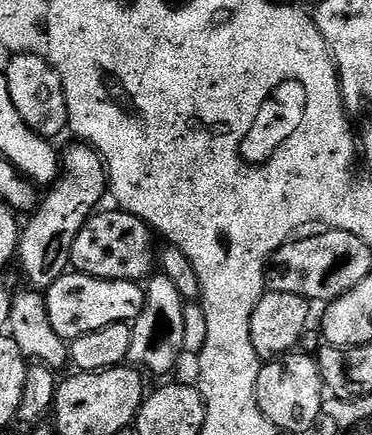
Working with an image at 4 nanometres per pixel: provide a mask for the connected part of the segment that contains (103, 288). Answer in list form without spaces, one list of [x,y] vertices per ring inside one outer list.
[[[66,273],[44,292],[47,313],[51,317],[51,329],[59,337],[72,341],[83,333],[95,333],[95,329],[107,329],[116,323],[134,324],[143,312],[146,288],[140,282],[100,279],[90,275]]]

